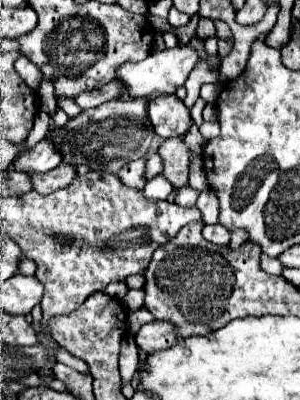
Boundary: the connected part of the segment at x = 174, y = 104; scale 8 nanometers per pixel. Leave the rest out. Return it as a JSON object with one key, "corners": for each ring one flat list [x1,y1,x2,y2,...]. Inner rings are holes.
{"corners":[[161,95,149,99,147,115,153,123,155,133,167,139,185,135,191,123,191,115,187,107,175,95]]}

